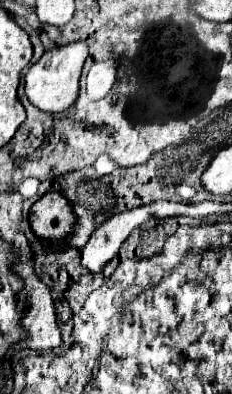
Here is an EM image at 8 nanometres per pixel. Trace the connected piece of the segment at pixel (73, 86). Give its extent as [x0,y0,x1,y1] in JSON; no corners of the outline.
[25,42,89,114]

